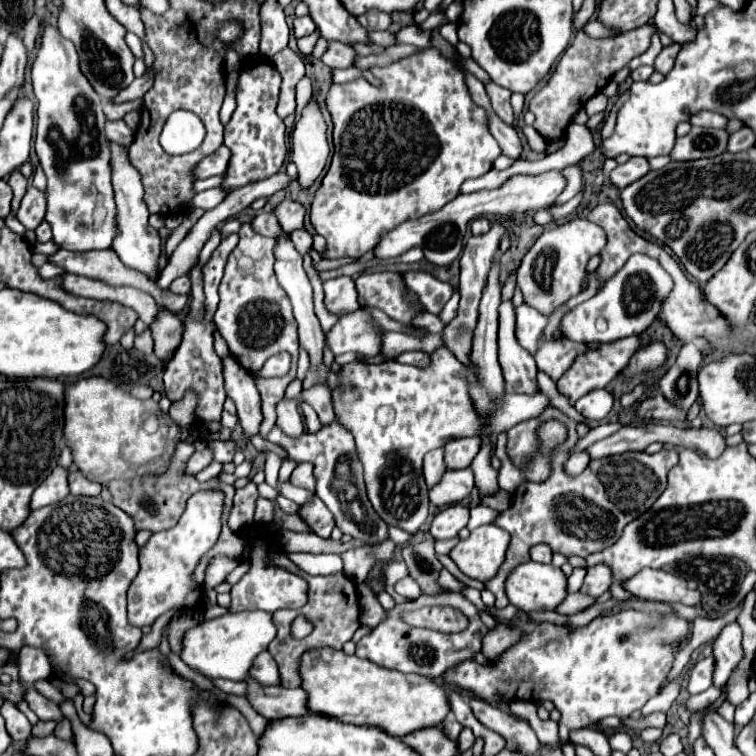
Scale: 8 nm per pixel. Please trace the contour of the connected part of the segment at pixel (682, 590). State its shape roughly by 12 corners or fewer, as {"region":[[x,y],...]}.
{"region":[[643,569],[623,587],[643,599],[701,605],[699,591],[661,569]]}

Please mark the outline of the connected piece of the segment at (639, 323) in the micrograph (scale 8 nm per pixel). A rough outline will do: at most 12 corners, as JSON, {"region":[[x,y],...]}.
{"region":[[633,255],[561,319],[577,343],[643,333],[671,289],[657,259]]}

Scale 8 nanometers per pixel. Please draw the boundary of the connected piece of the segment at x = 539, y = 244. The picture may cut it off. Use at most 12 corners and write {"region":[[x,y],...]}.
{"region":[[545,231],[521,259],[525,303],[551,315],[581,291],[605,231]]}

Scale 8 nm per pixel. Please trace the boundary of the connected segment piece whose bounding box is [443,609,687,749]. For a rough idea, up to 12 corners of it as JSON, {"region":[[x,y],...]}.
{"region":[[633,609],[571,635],[515,617],[497,663],[443,679],[489,703],[553,701],[575,729],[659,693],[685,619]]}

